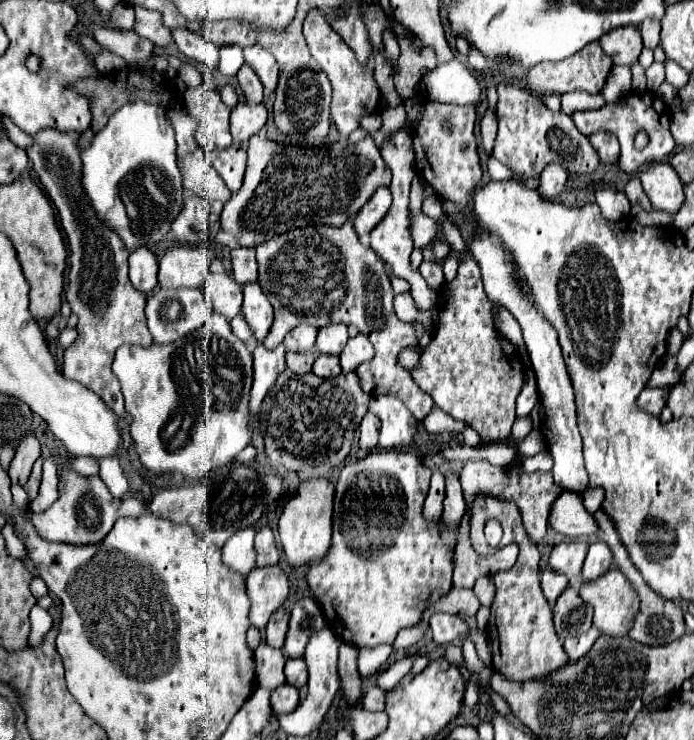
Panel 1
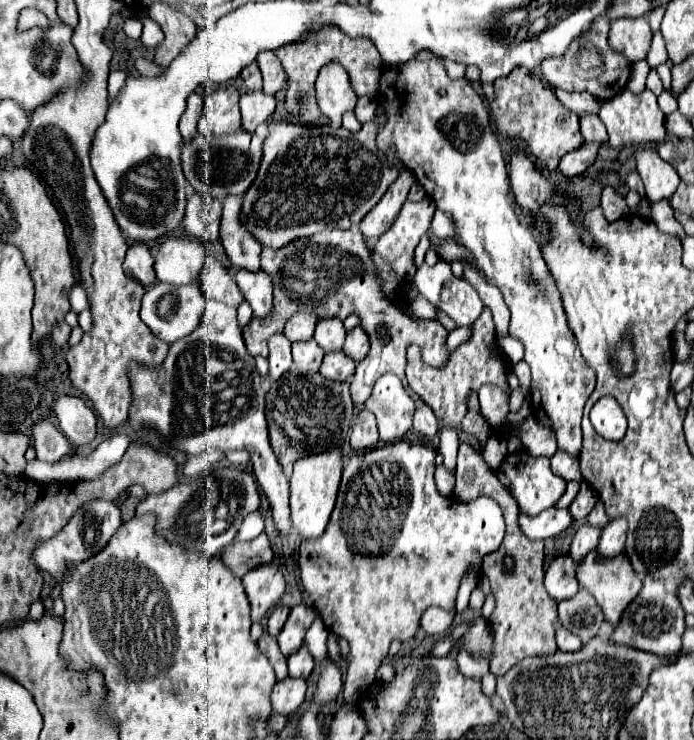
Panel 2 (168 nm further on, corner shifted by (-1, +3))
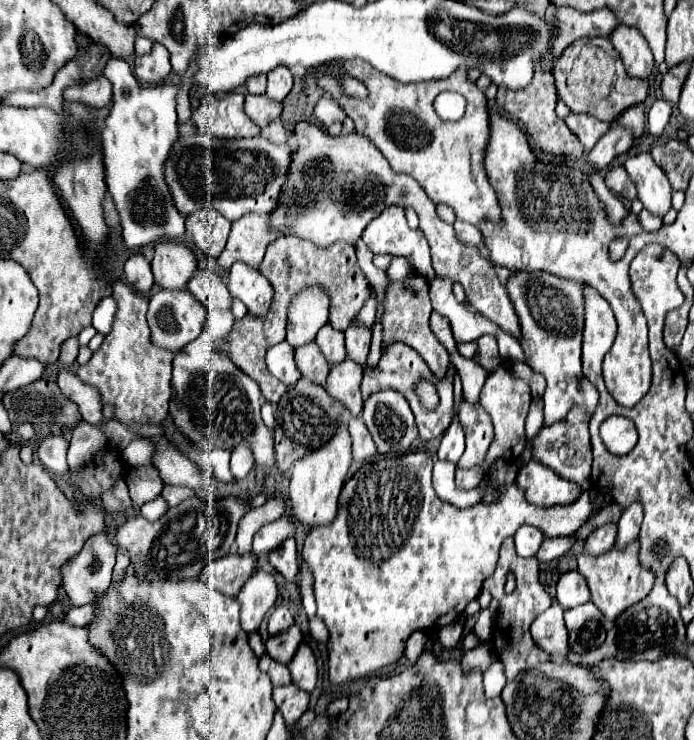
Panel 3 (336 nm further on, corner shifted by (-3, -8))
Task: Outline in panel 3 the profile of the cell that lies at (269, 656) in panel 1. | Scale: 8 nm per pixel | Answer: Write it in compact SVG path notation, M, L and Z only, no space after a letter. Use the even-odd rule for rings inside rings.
M263 653L263 655L261 655L259 667L271 675L271 683L273 683L275 687L281 687L281 685L291 683L291 675L289 675L287 665L283 665L283 663L279 663L279 661L271 659L267 653Z

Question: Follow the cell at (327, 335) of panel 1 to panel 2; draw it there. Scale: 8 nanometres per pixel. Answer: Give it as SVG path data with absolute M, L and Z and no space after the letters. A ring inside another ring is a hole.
M339 318L319 320L313 338L317 340L317 344L319 344L325 352L337 352L337 350L341 350L341 348L343 348L343 342L345 342L343 322L341 322Z

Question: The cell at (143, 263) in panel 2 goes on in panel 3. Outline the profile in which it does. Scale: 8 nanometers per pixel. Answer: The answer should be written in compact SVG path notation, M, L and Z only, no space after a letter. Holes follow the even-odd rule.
M141 253L131 255L131 257L125 261L125 277L127 277L127 283L129 283L135 291L139 291L139 293L143 293L143 295L147 295L147 293L151 291L151 287L153 287L151 265L149 265L149 261L147 261Z

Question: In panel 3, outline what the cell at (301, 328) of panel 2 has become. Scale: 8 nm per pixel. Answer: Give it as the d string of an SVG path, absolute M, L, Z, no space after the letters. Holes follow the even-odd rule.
M309 287L293 299L289 307L287 343L291 347L307 345L315 339L317 331L327 323L329 299L321 287Z

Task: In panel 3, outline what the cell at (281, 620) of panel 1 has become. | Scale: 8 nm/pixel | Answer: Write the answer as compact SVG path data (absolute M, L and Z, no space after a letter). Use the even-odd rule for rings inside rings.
M275 607L269 617L269 635L279 635L293 625L293 613L287 607Z

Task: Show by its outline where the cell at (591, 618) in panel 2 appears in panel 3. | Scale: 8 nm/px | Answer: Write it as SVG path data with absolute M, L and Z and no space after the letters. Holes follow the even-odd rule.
M583 603L575 609L565 611L565 625L569 631L571 651L581 655L589 649L603 645L605 641L605 619L603 613L591 603Z

